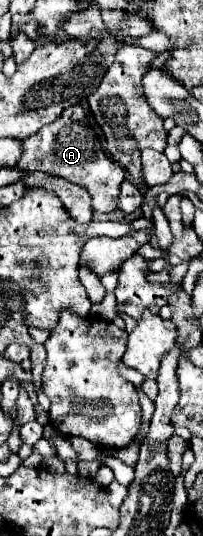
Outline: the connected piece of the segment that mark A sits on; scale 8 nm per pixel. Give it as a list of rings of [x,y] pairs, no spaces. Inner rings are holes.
[[[81,104],[65,108],[65,112],[53,124],[47,124],[35,136],[21,140],[21,146],[23,146],[23,156],[17,162],[21,170],[27,170],[27,172],[39,170],[51,176],[65,178],[67,182],[87,188],[87,192],[93,198],[91,204],[95,212],[115,210],[119,186],[125,180],[125,170],[105,154],[101,140]]]

